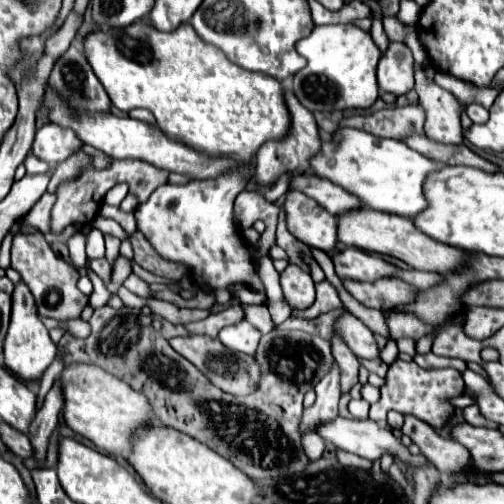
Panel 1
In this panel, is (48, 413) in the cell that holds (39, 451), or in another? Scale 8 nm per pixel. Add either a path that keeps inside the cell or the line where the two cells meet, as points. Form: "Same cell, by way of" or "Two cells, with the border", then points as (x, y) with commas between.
Same cell, by way of (42, 432)

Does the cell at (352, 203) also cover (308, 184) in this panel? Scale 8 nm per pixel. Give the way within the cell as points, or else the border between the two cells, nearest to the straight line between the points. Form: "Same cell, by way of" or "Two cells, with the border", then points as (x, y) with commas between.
Same cell, by way of (330, 190)

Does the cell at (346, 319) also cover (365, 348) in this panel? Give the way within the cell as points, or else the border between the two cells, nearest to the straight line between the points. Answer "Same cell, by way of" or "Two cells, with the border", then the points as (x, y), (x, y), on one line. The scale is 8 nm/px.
Same cell, by way of (357, 335)

